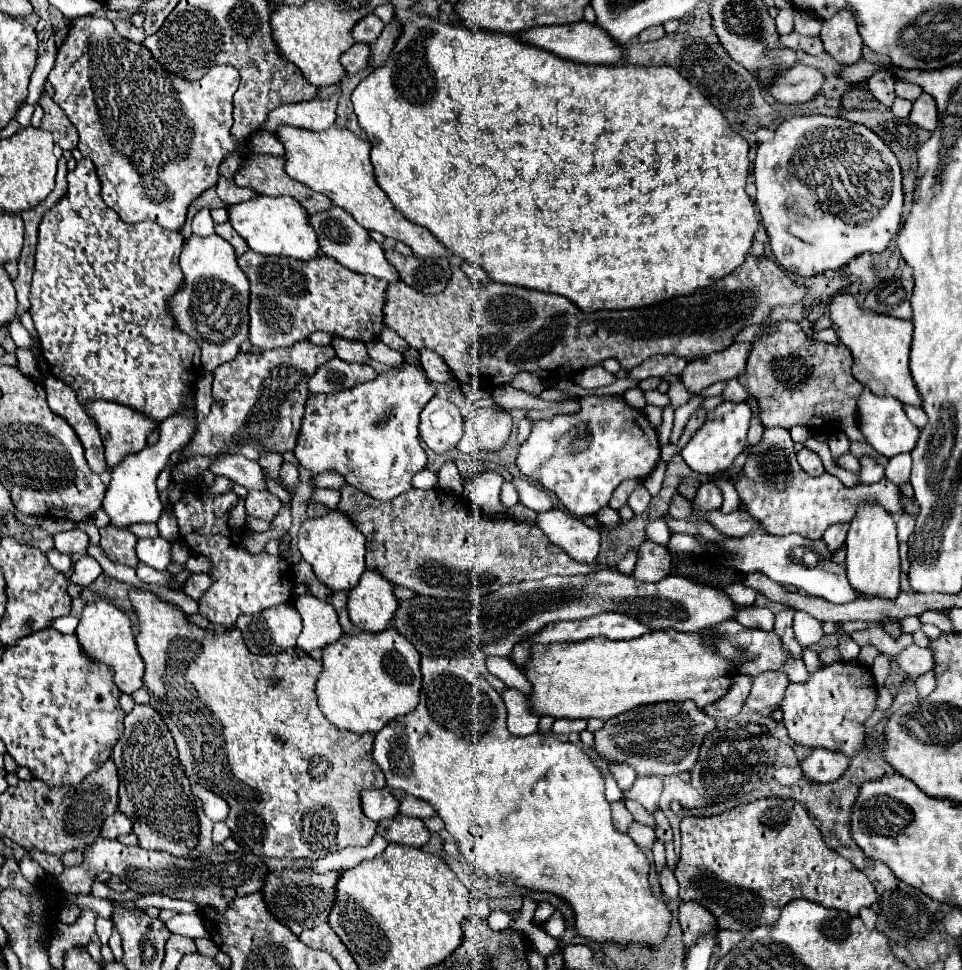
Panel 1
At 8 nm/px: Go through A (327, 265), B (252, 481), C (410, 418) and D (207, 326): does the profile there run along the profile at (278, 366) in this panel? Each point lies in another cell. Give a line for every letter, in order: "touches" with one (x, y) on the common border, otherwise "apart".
A: touches (280, 347)
B: touches (237, 453)
C: touches (301, 421)
D: touches (225, 361)

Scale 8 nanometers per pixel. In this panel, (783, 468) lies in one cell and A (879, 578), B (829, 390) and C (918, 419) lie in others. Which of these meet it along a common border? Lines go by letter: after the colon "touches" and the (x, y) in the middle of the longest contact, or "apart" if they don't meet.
A: touches (875, 502)
B: touches (777, 427)
C: apart

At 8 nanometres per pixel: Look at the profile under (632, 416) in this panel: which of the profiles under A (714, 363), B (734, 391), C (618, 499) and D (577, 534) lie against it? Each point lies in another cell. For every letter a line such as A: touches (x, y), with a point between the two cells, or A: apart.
A: apart
B: apart
C: touches (620, 484)
D: touches (572, 514)

